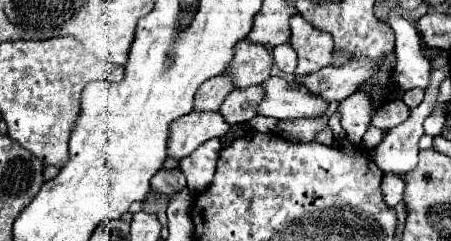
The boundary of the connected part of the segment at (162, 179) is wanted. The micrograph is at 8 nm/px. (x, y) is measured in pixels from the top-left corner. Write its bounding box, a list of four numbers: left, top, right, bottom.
[152,170,186,196]

